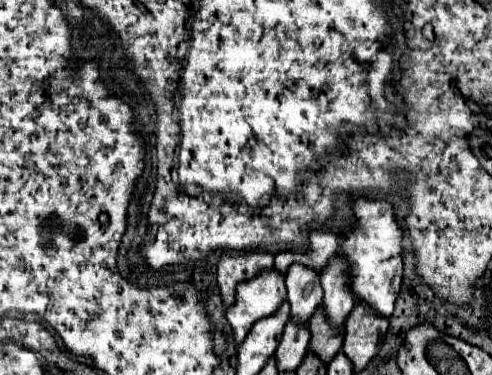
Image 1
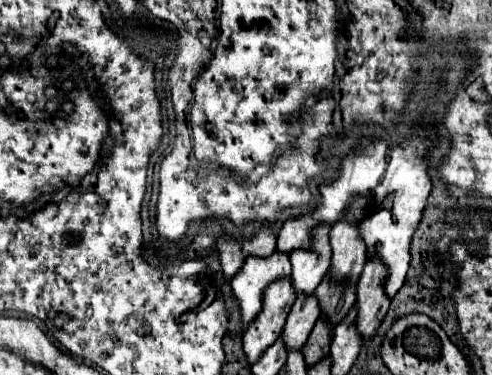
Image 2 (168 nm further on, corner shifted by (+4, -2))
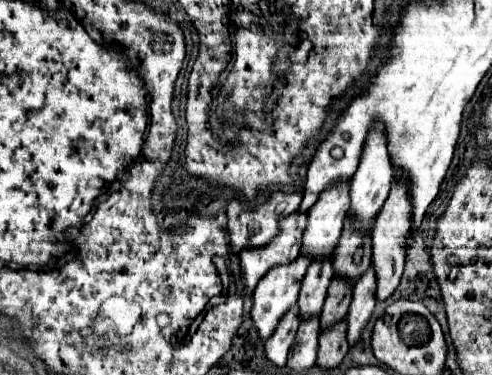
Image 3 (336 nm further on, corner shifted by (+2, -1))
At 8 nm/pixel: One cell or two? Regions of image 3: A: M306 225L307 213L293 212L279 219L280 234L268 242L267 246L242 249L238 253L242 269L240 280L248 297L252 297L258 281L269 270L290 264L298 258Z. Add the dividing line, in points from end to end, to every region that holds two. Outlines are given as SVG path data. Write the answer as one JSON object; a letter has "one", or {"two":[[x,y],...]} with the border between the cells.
{"A":"one"}

